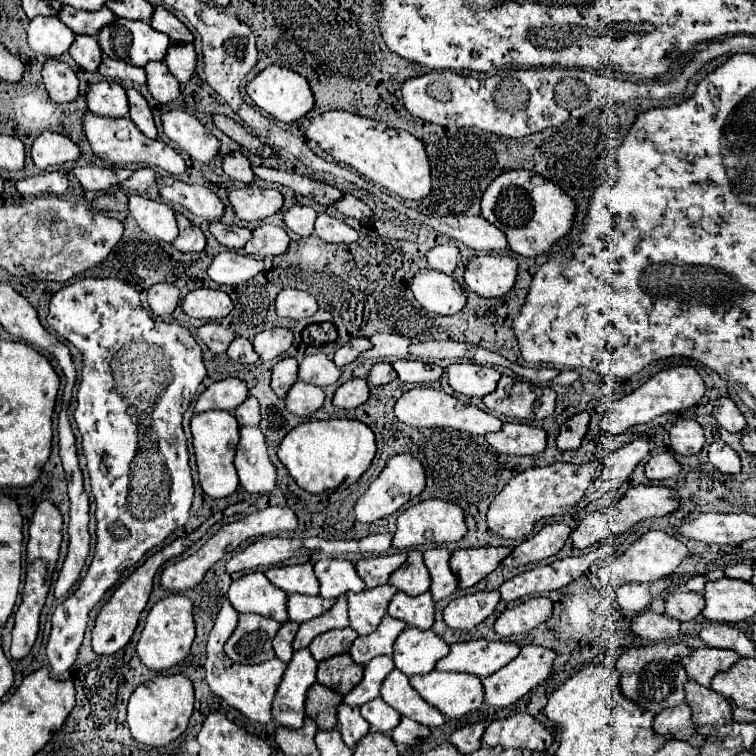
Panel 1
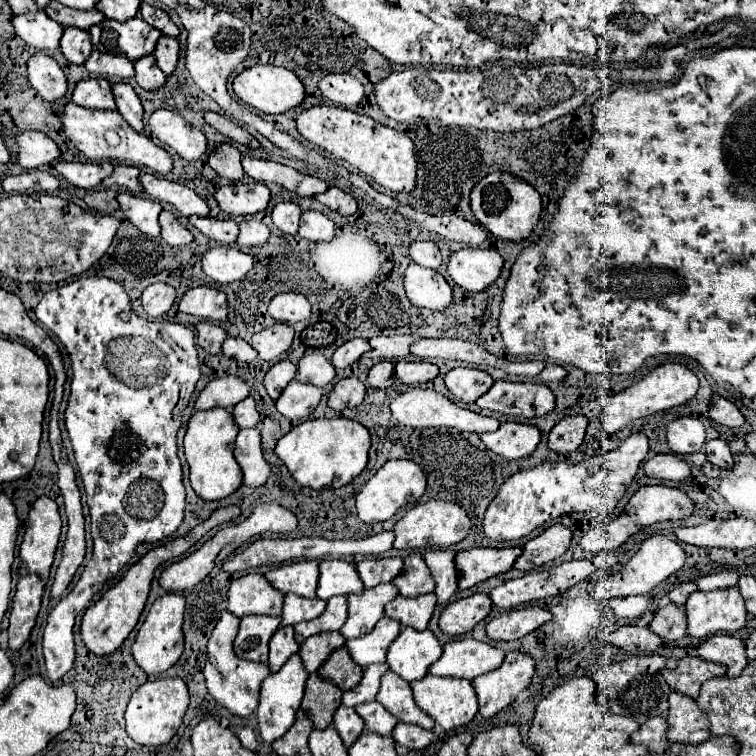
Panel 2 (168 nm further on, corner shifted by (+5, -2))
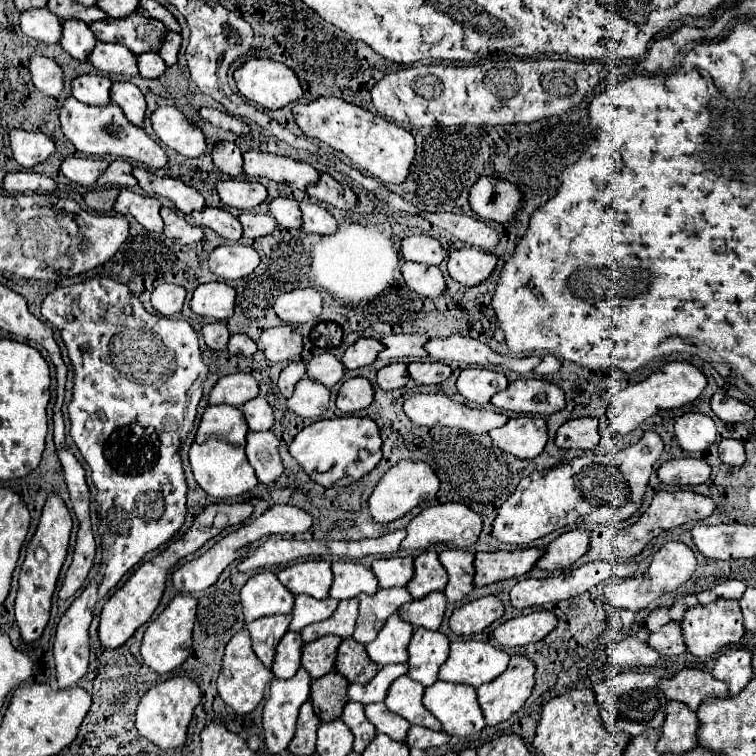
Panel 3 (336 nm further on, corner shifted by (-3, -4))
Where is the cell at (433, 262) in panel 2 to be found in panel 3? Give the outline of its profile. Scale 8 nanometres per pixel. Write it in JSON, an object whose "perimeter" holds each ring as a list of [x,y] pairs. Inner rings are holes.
{"perimeter":[[[430,235],[404,237],[400,251],[402,251],[406,261],[424,263],[424,265],[440,265],[444,259],[444,249]]]}

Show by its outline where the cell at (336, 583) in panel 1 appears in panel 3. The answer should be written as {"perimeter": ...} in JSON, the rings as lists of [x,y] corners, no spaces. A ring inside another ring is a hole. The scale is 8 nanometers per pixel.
{"perimeter":[[[336,561],[332,563],[334,571],[334,583],[330,589],[330,597],[334,599],[350,599],[360,593],[376,593],[378,591],[378,579],[376,575],[362,563],[354,561]]]}

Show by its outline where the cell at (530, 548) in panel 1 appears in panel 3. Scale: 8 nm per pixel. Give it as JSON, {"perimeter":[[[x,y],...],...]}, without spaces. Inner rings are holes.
{"perimeter":[[[584,529],[568,531],[564,535],[560,535],[558,539],[554,539],[546,547],[546,553],[542,555],[542,559],[536,565],[546,571],[570,567],[576,559],[580,559],[588,551],[588,547],[590,547],[590,533],[588,531],[584,531]]]}

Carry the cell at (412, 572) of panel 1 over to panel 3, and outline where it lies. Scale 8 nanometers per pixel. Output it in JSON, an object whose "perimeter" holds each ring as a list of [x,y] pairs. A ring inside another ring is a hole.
{"perimeter":[[[426,551],[414,561],[414,577],[408,583],[408,591],[414,599],[426,597],[432,591],[444,591],[446,571],[438,561],[438,553]]]}

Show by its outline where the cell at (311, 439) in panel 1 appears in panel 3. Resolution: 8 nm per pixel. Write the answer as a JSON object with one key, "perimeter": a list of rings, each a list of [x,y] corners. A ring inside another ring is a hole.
{"perimeter":[[[338,417],[320,419],[304,427],[290,445],[290,455],[304,467],[312,481],[332,487],[350,485],[370,473],[382,459],[382,439],[378,425],[368,417]]]}

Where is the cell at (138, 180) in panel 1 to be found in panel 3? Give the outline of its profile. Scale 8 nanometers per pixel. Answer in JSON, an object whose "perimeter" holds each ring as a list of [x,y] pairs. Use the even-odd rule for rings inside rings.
{"perimeter":[[[116,159],[116,161],[112,161],[110,165],[108,165],[108,169],[98,177],[98,185],[114,185],[114,187],[128,187],[128,189],[132,189],[132,187],[136,187],[138,185],[138,181],[134,179],[134,175],[132,175],[132,165],[128,163],[128,161],[120,161],[120,159]]]}

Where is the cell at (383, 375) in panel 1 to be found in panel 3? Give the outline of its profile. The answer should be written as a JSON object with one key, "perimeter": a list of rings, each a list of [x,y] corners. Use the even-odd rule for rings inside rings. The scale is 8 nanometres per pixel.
{"perimeter":[[[390,363],[386,367],[382,367],[378,371],[378,385],[386,391],[390,389],[398,389],[398,387],[404,387],[408,383],[410,375],[408,375],[408,367],[406,363]]]}

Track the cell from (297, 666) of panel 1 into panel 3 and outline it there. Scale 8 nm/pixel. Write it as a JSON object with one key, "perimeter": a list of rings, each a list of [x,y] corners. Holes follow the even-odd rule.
{"perimeter":[[[298,669],[292,679],[272,679],[264,705],[264,743],[270,753],[282,753],[294,737],[300,705],[310,697],[310,675]]]}

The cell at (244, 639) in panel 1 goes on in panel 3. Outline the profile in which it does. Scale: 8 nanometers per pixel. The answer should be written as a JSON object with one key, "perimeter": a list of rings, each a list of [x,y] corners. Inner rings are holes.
{"perimeter":[[[270,615],[246,623],[246,629],[250,631],[252,637],[252,649],[266,667],[272,665],[276,645],[280,643],[282,635],[288,631],[288,625],[290,625],[290,615]]]}

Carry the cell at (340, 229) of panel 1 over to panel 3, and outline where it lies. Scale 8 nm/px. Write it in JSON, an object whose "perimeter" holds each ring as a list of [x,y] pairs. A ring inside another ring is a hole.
{"perimeter":[[[300,203],[302,211],[302,231],[306,233],[318,233],[318,235],[332,235],[336,233],[338,225],[336,219],[320,205],[316,203]]]}

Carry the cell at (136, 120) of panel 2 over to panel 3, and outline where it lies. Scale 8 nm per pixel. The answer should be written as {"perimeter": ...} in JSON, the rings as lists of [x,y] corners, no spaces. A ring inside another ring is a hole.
{"perimeter":[[[116,81],[116,83],[112,83],[110,99],[116,101],[116,105],[122,107],[122,111],[128,117],[130,123],[142,127],[146,101],[144,101],[142,91],[134,83],[130,83],[130,81]]]}

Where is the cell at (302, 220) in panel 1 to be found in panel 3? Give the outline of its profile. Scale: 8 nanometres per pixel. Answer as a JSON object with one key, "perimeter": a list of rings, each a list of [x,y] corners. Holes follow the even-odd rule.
{"perimeter":[[[276,197],[274,201],[270,201],[270,213],[286,229],[298,229],[302,225],[302,213],[298,201],[290,197]]]}

